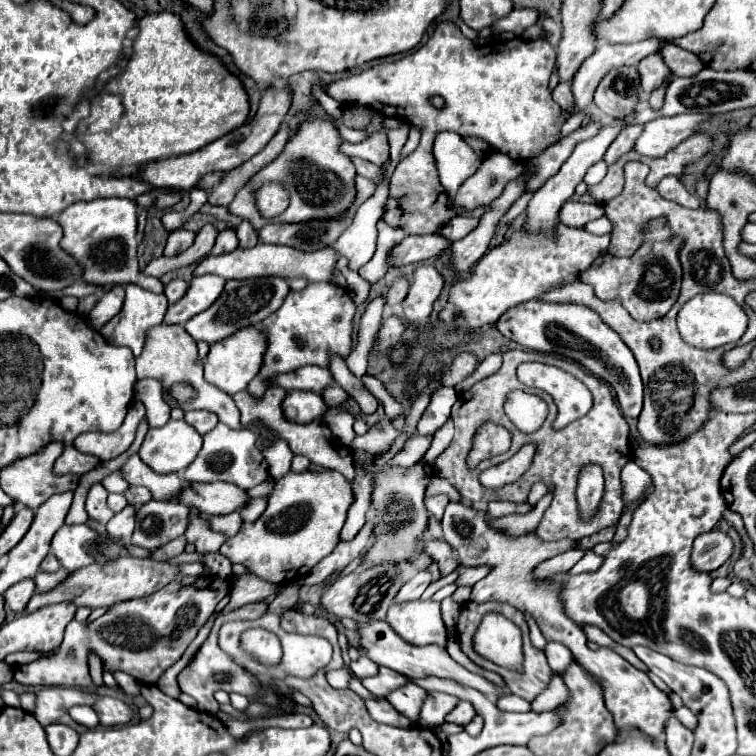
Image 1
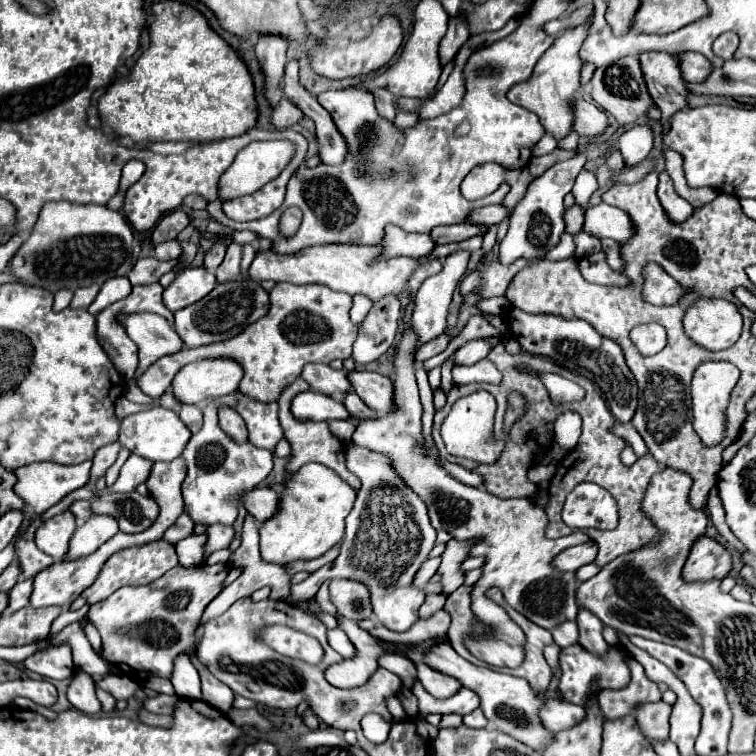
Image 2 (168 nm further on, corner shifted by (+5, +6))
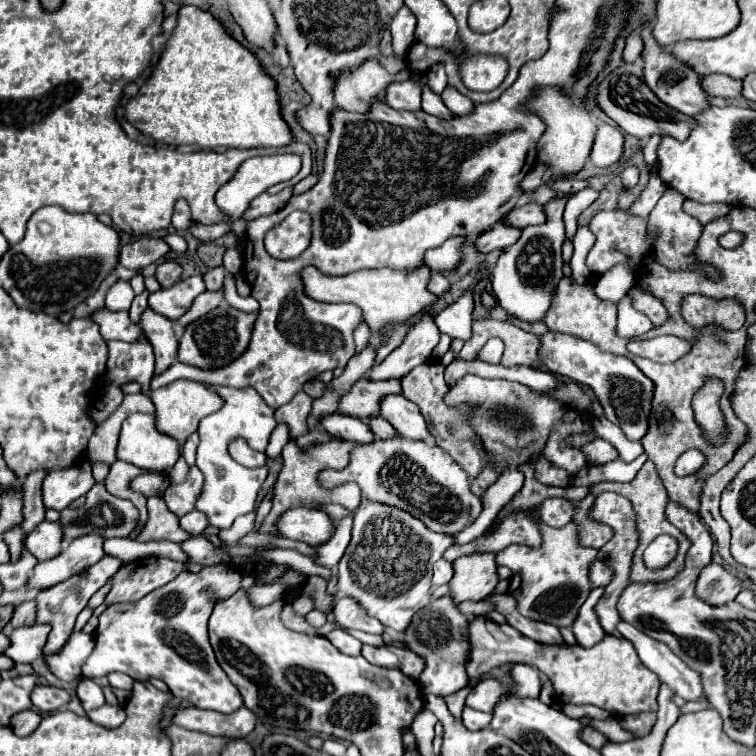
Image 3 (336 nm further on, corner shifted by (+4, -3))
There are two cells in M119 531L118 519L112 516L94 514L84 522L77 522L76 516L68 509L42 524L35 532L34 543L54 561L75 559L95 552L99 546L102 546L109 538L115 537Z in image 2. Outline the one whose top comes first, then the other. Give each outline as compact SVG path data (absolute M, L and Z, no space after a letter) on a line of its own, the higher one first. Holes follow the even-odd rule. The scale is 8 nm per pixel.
M69 509L53 516L35 532L34 543L54 561L64 560L79 522Z
M94 514L84 522L79 522L71 538L66 559L80 558L95 552L99 546L115 537L120 528L118 519L104 514Z

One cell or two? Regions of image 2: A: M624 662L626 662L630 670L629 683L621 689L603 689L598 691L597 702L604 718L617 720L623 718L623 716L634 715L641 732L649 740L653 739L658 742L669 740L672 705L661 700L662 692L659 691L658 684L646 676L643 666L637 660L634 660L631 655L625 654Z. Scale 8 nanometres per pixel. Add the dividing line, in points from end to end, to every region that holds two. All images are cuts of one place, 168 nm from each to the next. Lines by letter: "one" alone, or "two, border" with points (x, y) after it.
A: two, border (660, 700), (639, 705), (634, 710), (634, 714)

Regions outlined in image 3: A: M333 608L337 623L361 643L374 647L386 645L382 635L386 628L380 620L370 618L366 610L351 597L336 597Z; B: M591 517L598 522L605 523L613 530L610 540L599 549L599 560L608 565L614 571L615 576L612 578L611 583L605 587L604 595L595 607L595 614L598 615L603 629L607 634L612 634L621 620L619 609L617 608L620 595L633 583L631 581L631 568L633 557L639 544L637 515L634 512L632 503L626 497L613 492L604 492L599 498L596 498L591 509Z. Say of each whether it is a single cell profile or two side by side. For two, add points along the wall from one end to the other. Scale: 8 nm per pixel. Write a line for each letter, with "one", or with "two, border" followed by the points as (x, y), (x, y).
A: two, border (342, 627), (359, 628), (365, 632), (373, 632), (381, 636)
B: one

